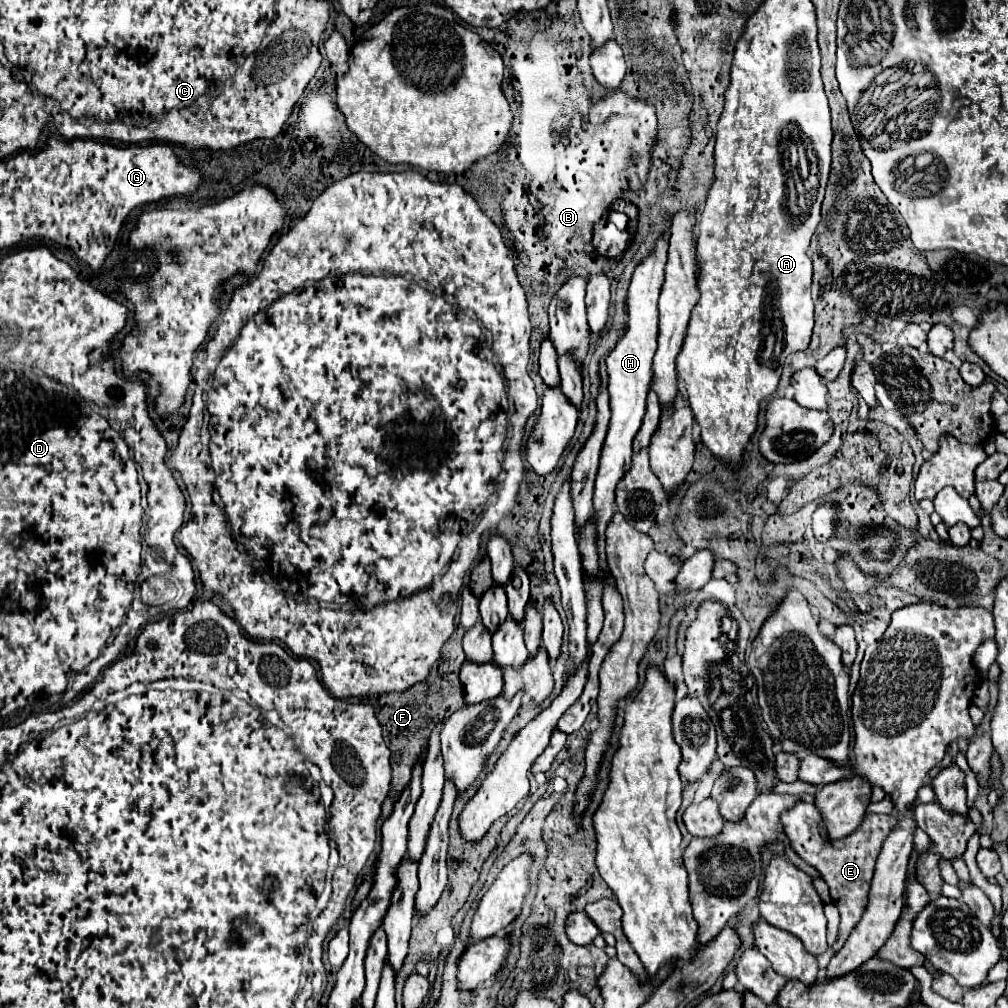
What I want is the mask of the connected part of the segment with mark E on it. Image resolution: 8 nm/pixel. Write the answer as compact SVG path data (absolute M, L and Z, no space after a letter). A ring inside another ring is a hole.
M798 802L798 806L792 806L782 814L782 826L786 836L790 838L790 846L804 858L808 864L818 868L822 872L822 878L830 886L832 902L840 910L840 932L838 940L834 942L834 950L840 950L850 936L850 932L860 922L866 904L868 904L868 892L870 882L874 876L874 864L878 858L878 852L882 848L882 842L890 834L890 830L896 826L896 818L888 814L870 814L864 818L864 822L846 838L842 840L828 840L824 820L814 804Z

